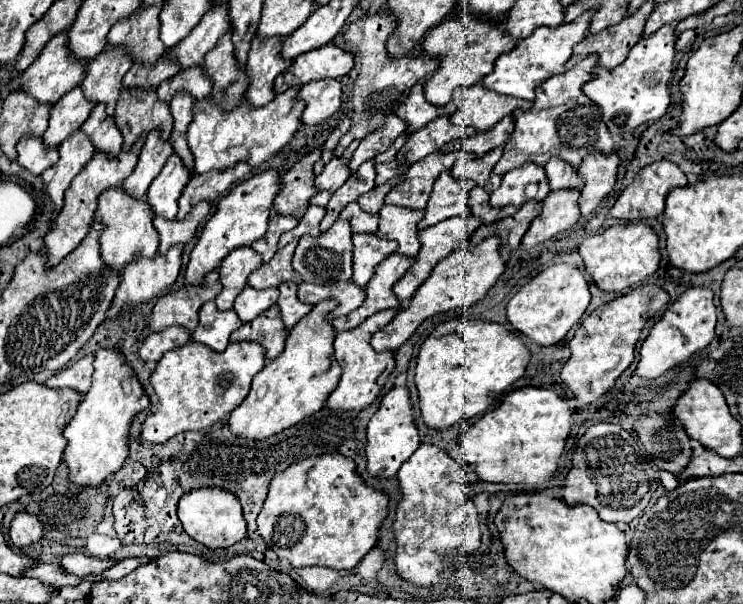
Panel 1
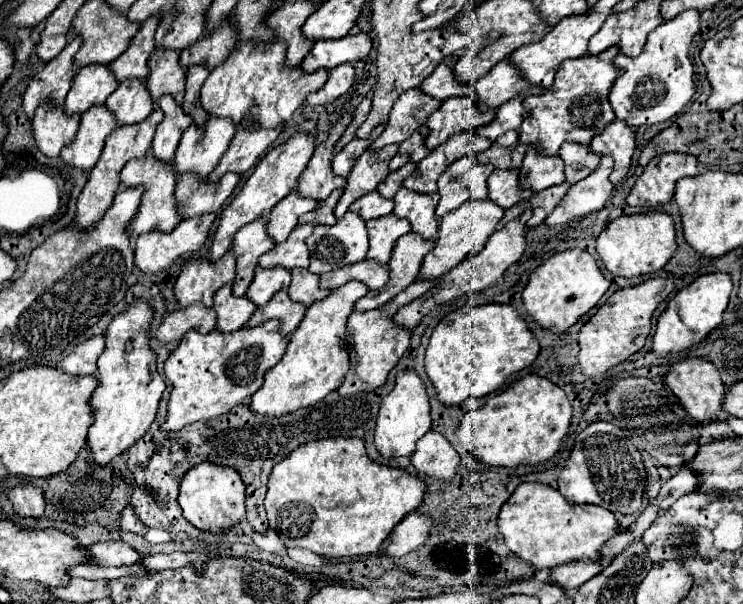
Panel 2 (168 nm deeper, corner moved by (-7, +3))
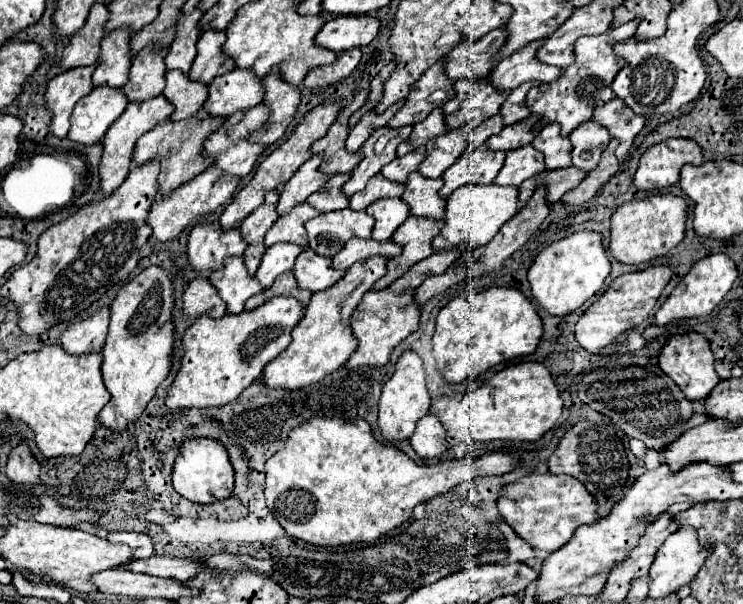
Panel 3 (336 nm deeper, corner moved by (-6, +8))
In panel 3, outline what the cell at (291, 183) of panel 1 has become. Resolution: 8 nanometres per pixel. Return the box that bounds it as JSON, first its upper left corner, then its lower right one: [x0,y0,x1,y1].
[311,90,369,174]

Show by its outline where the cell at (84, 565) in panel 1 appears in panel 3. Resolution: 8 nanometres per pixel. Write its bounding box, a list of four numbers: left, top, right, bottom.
[109,532,153,558]

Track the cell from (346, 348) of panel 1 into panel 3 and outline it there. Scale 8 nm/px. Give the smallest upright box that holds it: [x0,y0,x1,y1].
[347,248,459,368]

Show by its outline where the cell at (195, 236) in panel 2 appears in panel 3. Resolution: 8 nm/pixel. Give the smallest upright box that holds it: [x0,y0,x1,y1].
[147,166,239,242]

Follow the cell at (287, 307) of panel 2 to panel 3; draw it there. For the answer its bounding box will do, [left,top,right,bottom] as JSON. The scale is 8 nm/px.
[245,270,311,310]

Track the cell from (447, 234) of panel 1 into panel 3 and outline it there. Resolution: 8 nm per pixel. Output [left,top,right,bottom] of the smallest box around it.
[433,184,519,250]

